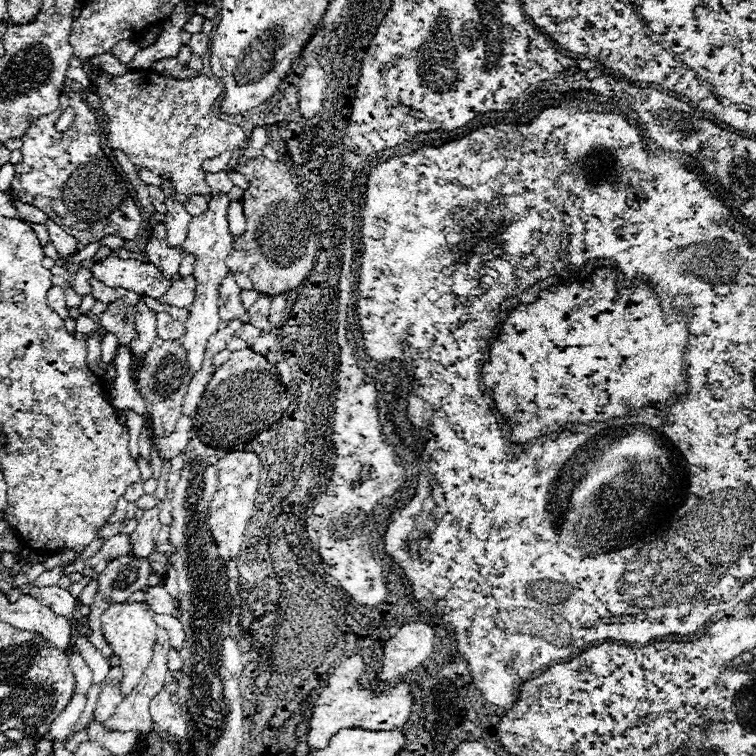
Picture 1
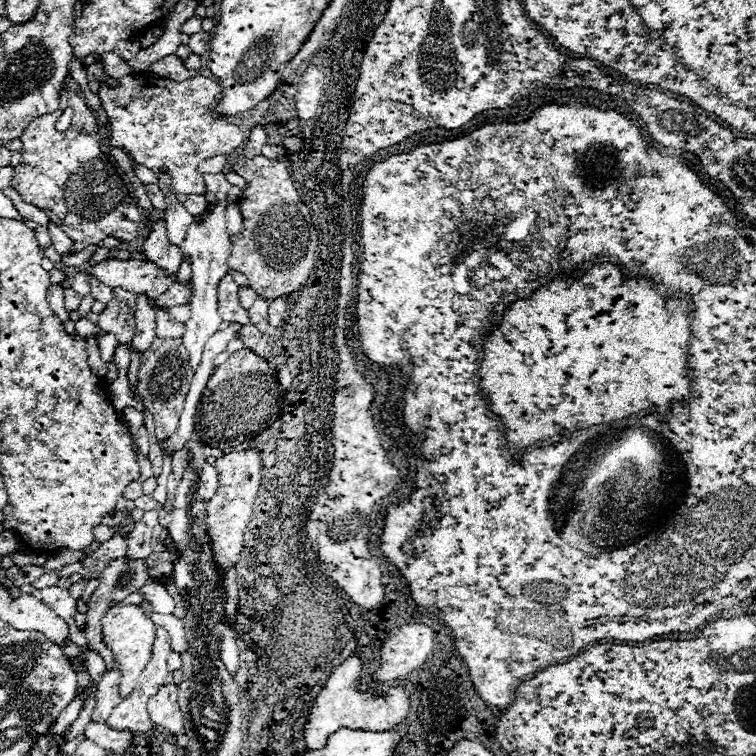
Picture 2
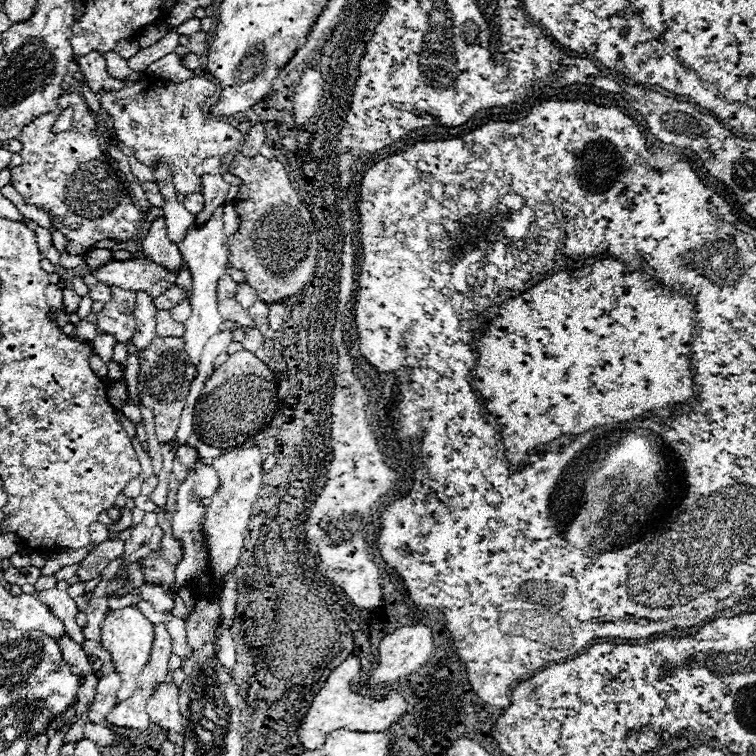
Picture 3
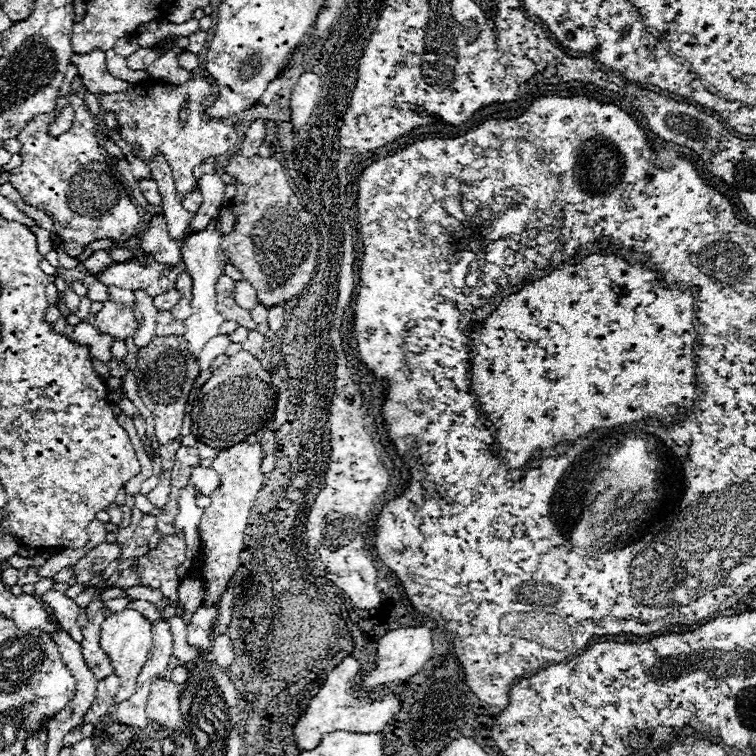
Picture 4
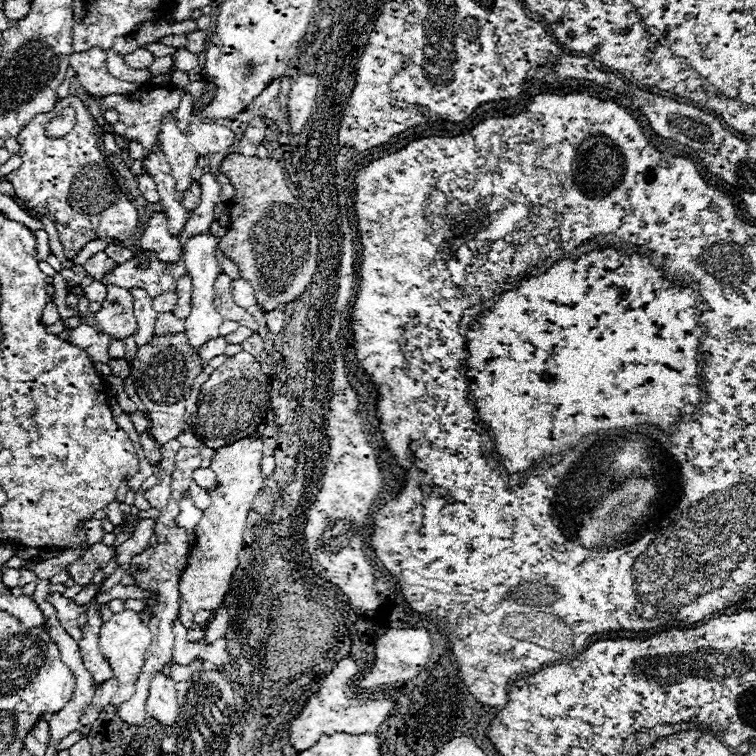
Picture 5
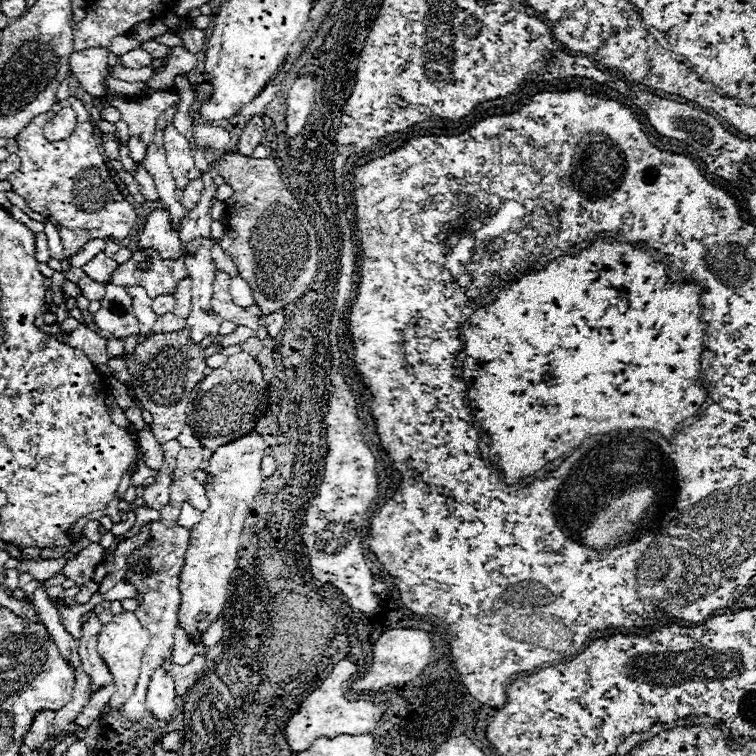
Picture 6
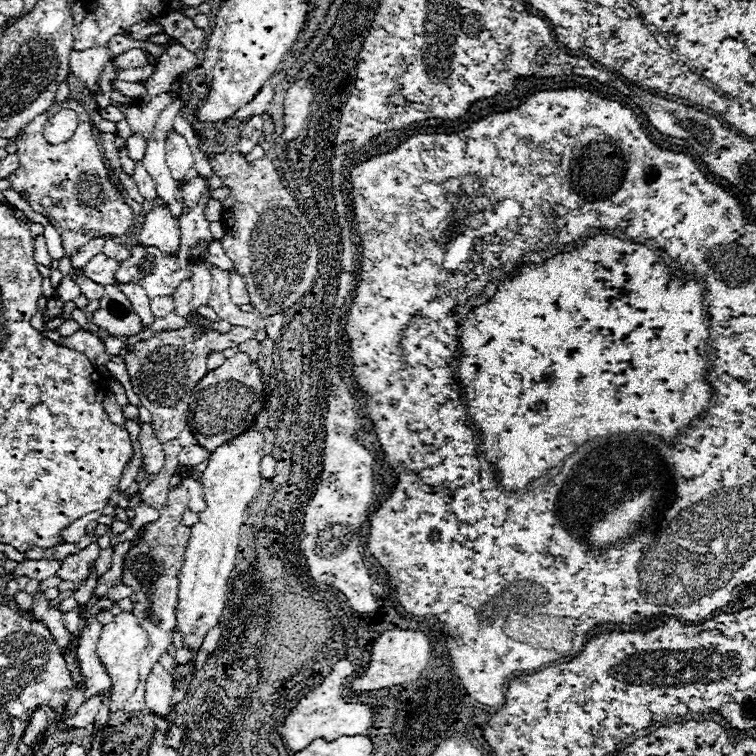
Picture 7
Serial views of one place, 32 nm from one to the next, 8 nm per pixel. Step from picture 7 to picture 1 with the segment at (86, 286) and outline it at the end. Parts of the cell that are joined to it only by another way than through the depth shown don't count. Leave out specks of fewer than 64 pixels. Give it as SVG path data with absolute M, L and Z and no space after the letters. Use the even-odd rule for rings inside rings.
M96 278L90 280L90 286L92 286L92 296L94 296L96 300L104 302L104 304L110 304L110 302L116 298L116 290L110 288L110 286L106 286L106 284L102 284L102 282L96 280Z

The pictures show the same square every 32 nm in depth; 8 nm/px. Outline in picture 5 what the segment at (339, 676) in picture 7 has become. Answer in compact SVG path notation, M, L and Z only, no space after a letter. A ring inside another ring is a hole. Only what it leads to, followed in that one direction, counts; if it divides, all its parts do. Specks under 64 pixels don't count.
M352 658L340 660L334 666L334 670L326 676L320 690L308 698L308 702L306 702L304 710L300 712L300 716L292 720L292 724L290 724L290 744L298 752L312 748L320 740L320 736L324 736L324 734L330 736L332 732L348 732L348 734L376 732L380 728L380 724L384 724L386 718L390 718L390 712L396 708L394 698L386 696L386 700L374 702L374 700L350 698L346 694L346 690L350 688L348 684L356 676L356 672L358 672L358 668L356 668L356 662Z

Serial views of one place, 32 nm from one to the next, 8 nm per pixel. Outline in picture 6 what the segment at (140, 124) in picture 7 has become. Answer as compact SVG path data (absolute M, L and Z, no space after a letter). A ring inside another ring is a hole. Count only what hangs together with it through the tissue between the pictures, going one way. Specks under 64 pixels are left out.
M160 90L152 96L132 96L132 98L116 98L108 96L104 106L114 106L122 114L122 120L128 124L130 136L138 136L146 146L154 140L156 124L162 112L168 106L178 104L180 94L176 90Z

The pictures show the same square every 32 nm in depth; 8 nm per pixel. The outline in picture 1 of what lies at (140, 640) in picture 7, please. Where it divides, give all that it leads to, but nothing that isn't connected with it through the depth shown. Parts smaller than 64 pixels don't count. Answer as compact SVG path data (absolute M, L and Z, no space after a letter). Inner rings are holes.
M112 602L102 614L102 630L106 634L110 648L120 658L120 668L124 672L122 678L124 696L130 690L134 690L134 686L138 684L140 676L144 674L146 666L152 660L154 644L156 644L156 628L158 624L154 622L154 610L148 606L148 602Z

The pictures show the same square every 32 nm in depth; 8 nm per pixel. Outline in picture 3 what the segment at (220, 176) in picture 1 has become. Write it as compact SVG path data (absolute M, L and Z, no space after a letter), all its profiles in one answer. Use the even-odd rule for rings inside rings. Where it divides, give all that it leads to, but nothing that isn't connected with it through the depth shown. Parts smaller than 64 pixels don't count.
M204 174L202 176L202 186L204 186L204 200L206 200L206 206L204 210L196 216L196 224L202 226L210 216L212 212L224 202L228 190L230 190L230 184L222 178L222 174Z

